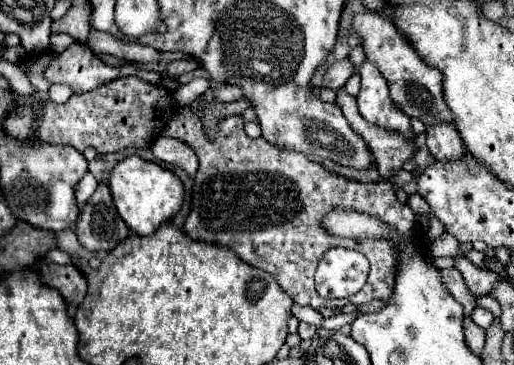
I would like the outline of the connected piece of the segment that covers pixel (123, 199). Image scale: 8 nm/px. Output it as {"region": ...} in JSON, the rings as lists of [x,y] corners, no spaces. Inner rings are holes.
{"region":[[[130,155],[116,163],[116,167],[110,173],[108,187],[112,191],[112,199],[120,217],[136,235],[154,233],[162,225],[162,221],[168,221],[178,213],[184,199],[182,181],[172,171],[138,155]]]}

